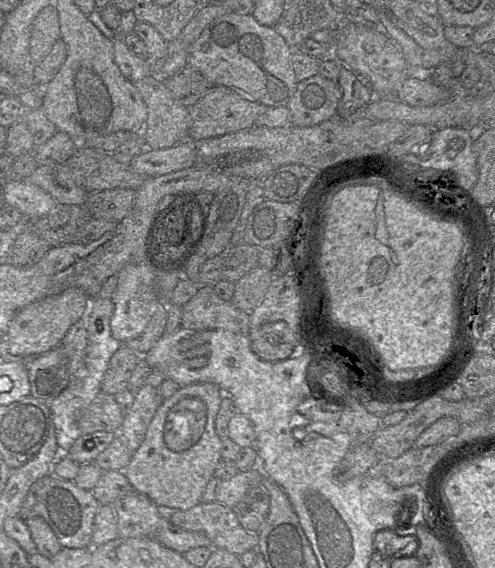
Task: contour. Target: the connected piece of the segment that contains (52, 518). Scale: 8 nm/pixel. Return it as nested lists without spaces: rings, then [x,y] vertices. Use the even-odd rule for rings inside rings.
[[[50,473],[31,486],[22,504],[19,517],[24,521],[32,517],[44,519],[62,547],[92,549],[93,523],[99,506],[100,503],[92,491],[81,489],[73,481],[61,479]]]

